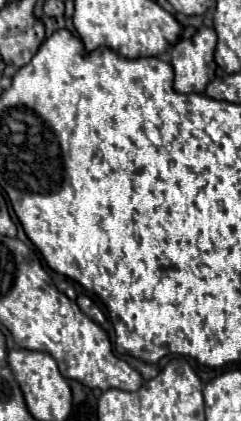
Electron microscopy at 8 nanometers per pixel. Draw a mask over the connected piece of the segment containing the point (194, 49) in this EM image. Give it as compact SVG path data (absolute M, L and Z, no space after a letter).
M202 27L194 37L184 39L172 47L172 69L174 69L174 89L178 93L204 93L206 85L216 77L216 61L214 61L214 49L216 49L216 33L214 29Z

